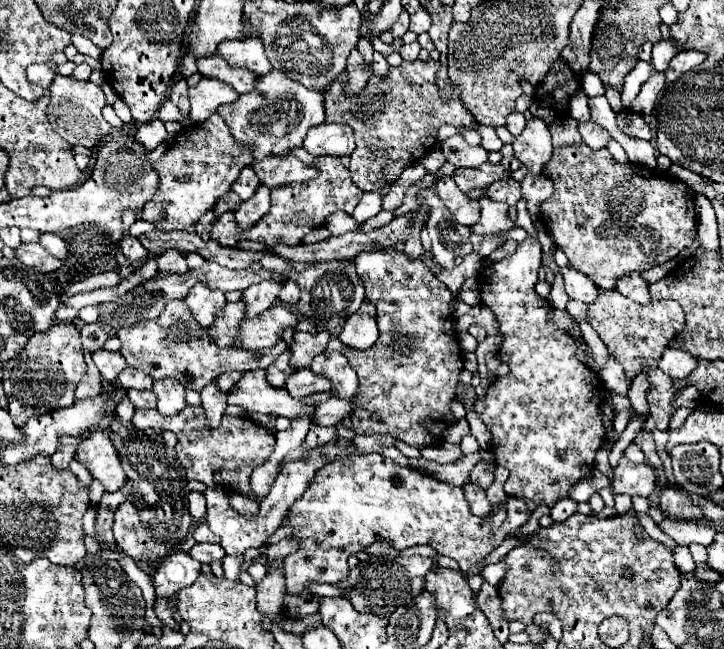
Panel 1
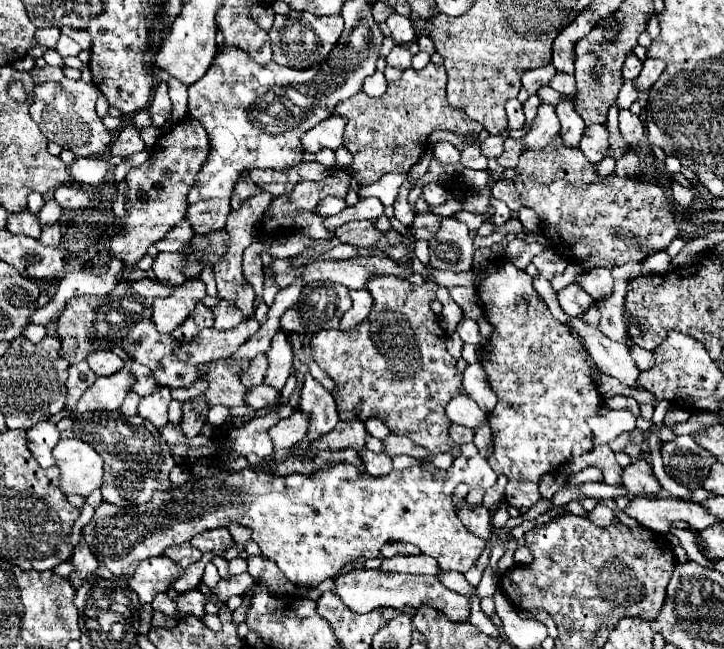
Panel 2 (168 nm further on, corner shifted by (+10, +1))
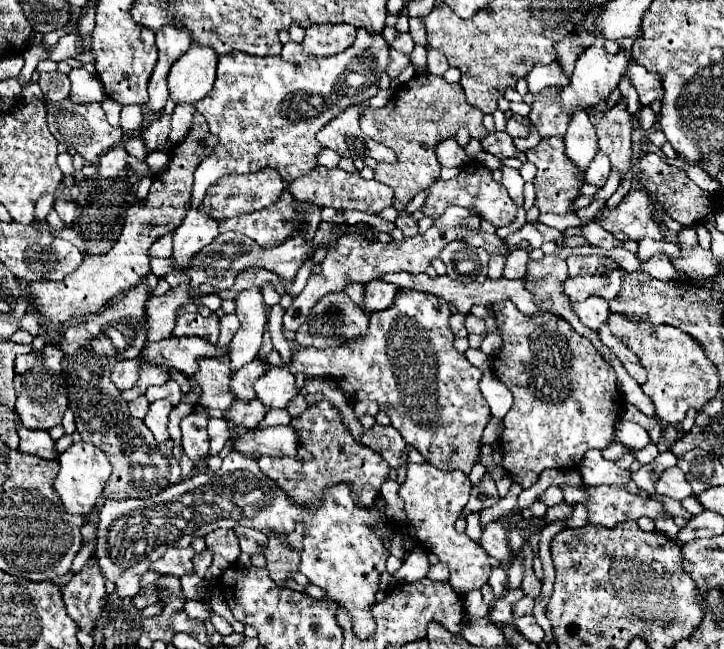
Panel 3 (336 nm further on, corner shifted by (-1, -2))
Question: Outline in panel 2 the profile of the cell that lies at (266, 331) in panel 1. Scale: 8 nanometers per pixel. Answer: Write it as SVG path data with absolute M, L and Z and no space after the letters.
M253 317L245 319L241 325L229 331L217 331L211 327L197 333L197 337L191 341L183 343L177 355L181 355L181 359L189 359L193 365L225 359L225 355L233 355L233 351L237 351L237 347L241 347L257 329L259 323Z

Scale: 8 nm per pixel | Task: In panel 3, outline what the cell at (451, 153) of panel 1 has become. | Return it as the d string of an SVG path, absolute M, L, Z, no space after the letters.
M454 138L440 142L440 146L436 146L436 156L438 156L440 164L448 166L448 168L462 168L466 162L470 162L464 148Z

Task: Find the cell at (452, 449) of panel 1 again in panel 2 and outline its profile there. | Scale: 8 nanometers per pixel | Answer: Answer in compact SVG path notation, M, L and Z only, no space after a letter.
M389 433L381 443L383 443L383 453L391 459L397 457L397 455L407 455L407 457L429 457L431 455L429 451L425 451L425 449L417 447L415 443L411 443L409 439L397 437L393 433Z

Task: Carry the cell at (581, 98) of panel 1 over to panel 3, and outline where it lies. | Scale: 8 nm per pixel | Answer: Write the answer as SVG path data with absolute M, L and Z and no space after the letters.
M584 110L572 114L568 132L564 136L564 144L568 158L572 158L576 166L580 166L580 170L586 170L588 162L598 152L598 142L596 142L596 128Z

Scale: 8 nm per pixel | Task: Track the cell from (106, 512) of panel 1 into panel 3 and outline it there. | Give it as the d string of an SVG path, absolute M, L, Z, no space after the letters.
M98 562L86 564L64 588L62 598L68 608L68 614L80 622L80 628L86 632L94 630L94 622L102 610L102 598L106 596L104 574Z

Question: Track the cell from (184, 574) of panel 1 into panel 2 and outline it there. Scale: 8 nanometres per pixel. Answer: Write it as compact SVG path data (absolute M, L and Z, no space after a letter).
M153 557L137 567L127 585L137 593L141 603L151 603L153 597L161 591L167 591L171 581L177 579L181 573L183 569L177 567L171 559Z

